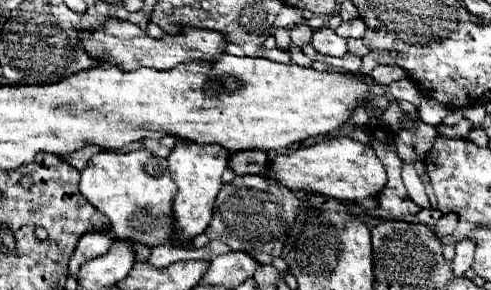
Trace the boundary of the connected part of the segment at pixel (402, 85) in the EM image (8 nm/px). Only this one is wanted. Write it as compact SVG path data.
M401 79L389 85L389 93L397 99L397 101L409 101L413 105L419 105L423 101L423 93L421 89L411 81L411 79Z

